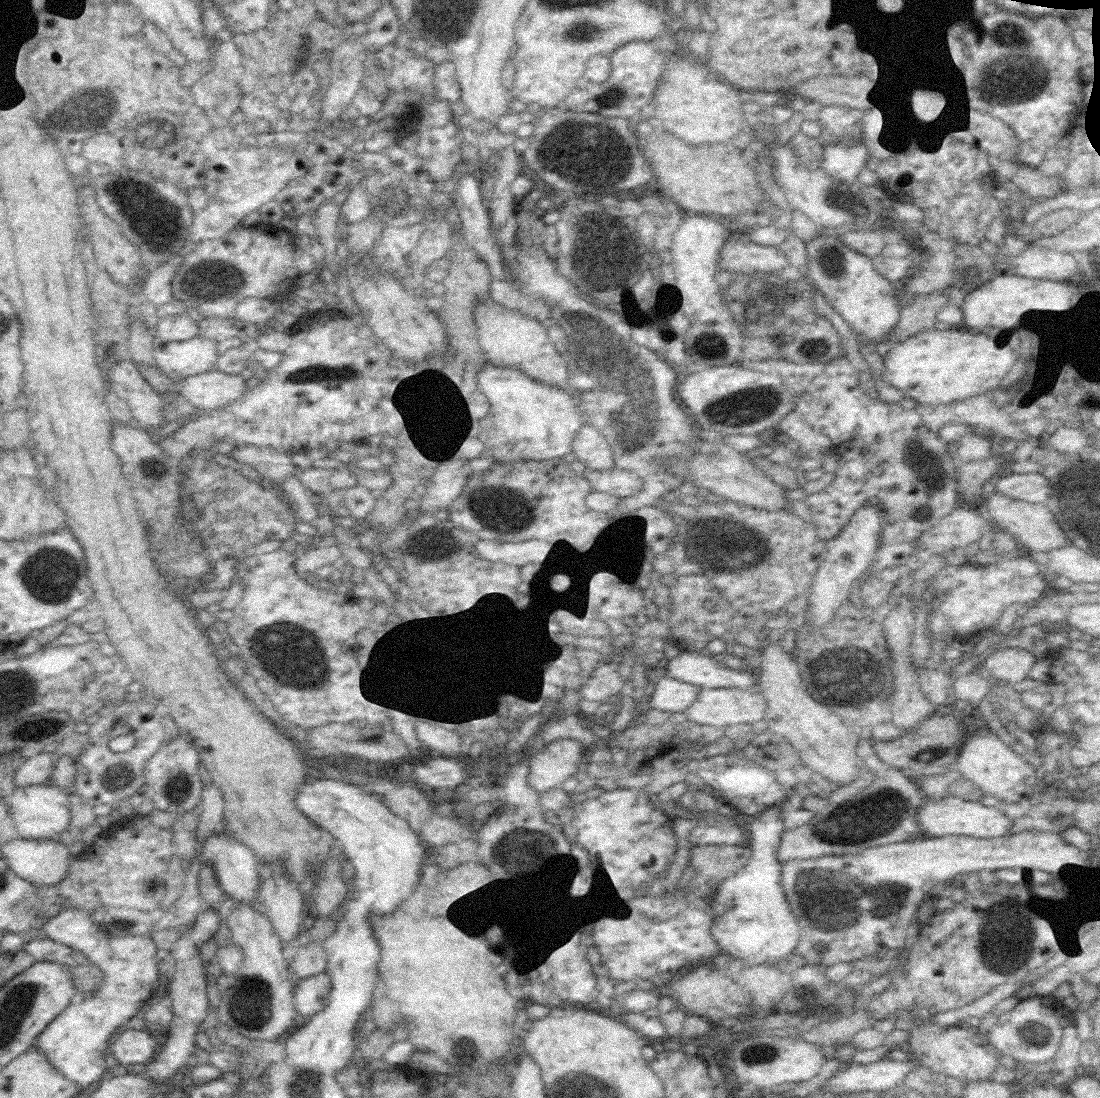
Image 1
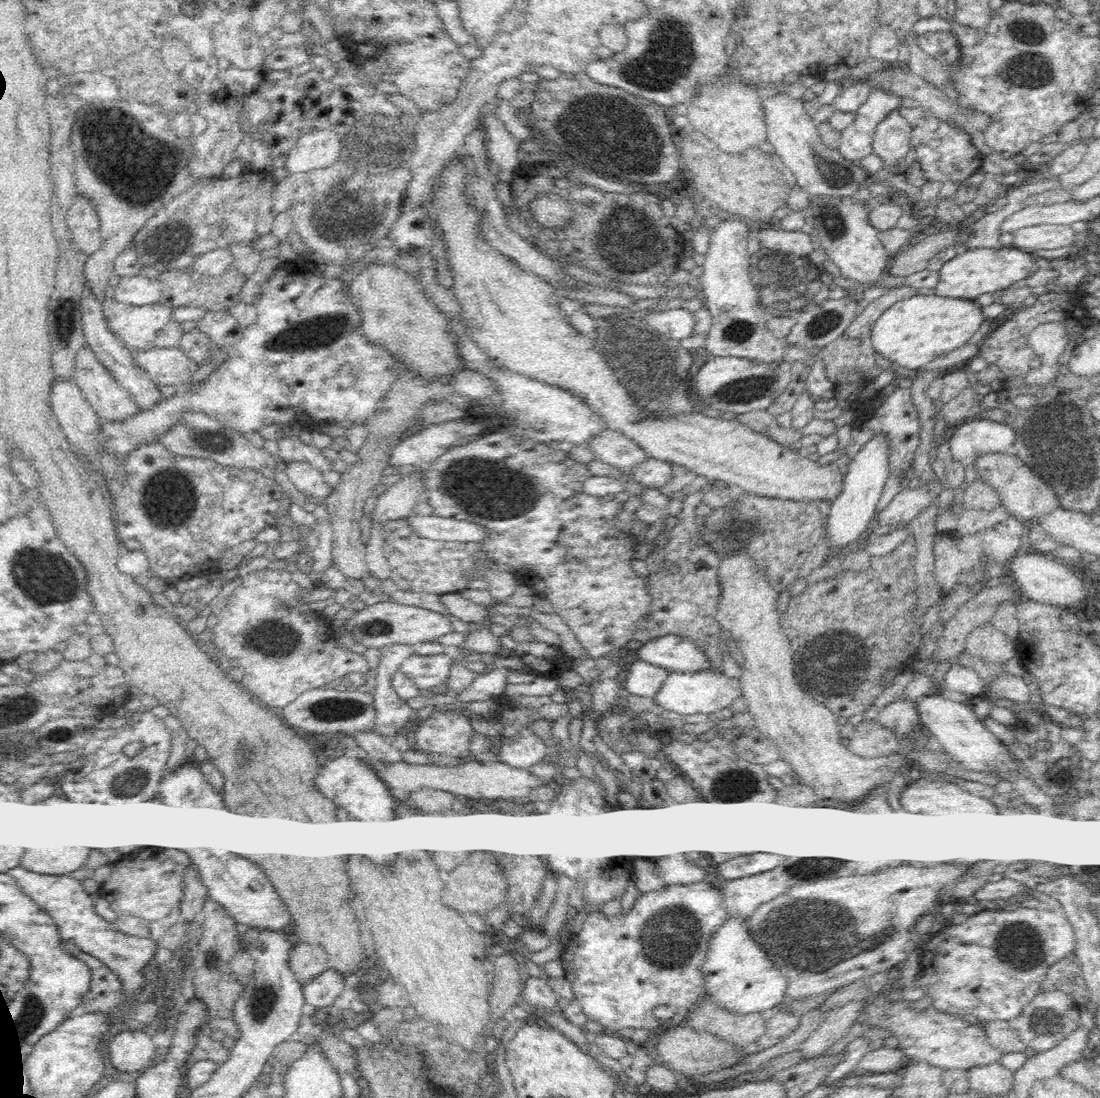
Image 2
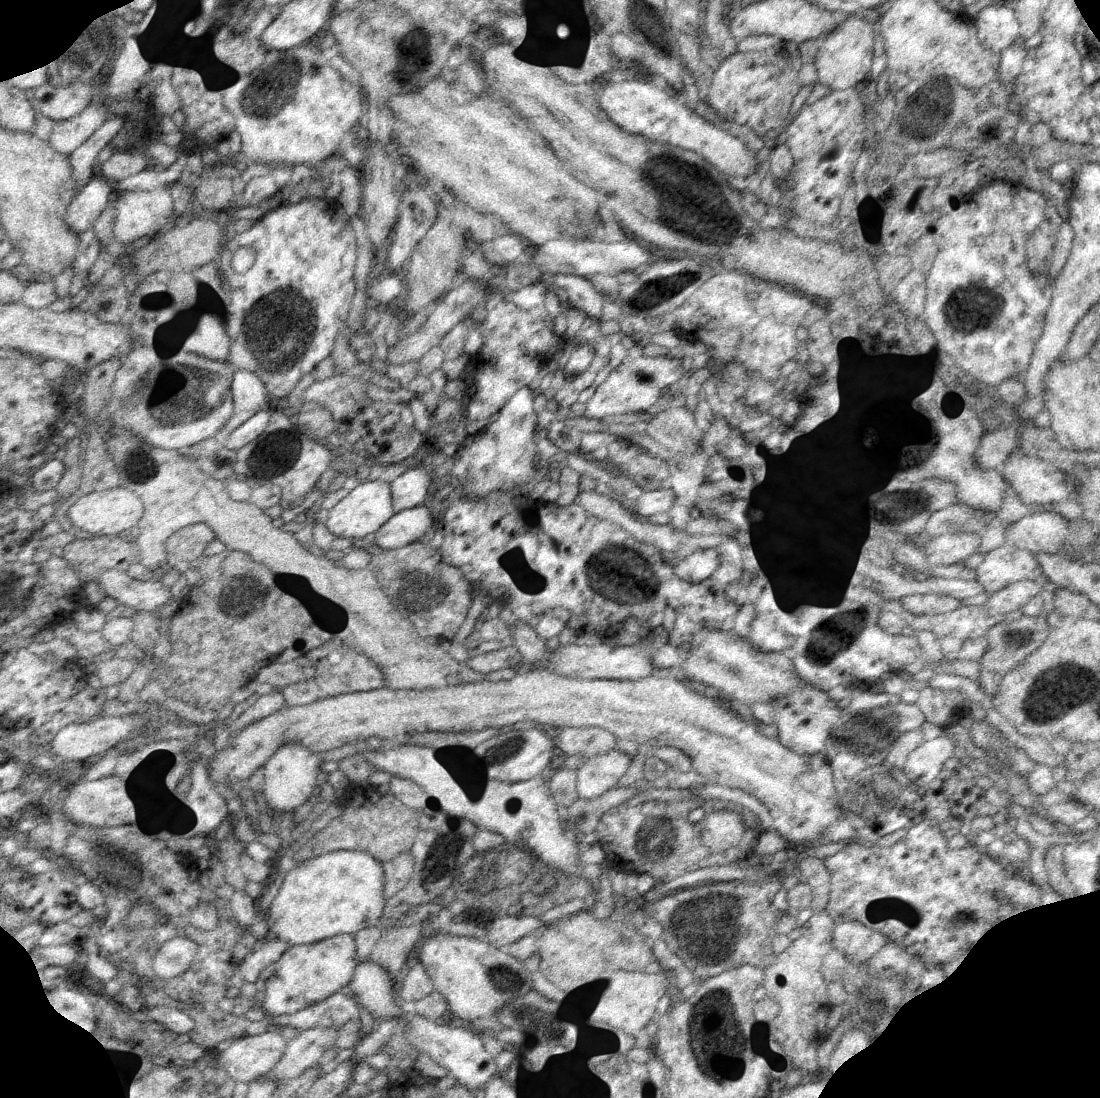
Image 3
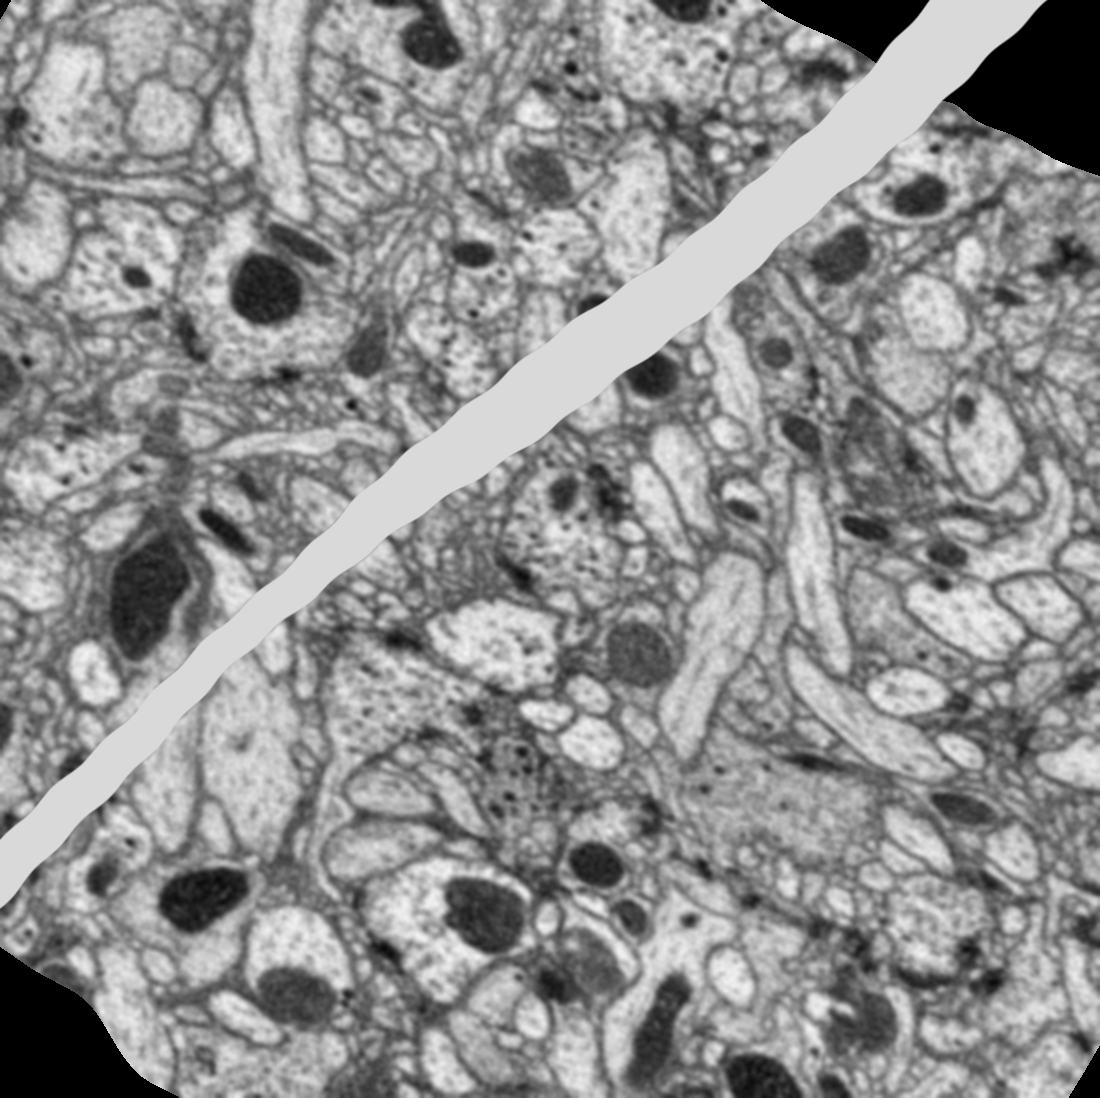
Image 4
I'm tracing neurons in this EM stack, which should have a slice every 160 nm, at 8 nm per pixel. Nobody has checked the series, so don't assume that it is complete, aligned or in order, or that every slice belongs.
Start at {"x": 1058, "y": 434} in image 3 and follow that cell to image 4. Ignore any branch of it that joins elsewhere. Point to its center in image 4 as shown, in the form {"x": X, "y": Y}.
{"x": 164, "y": 122}

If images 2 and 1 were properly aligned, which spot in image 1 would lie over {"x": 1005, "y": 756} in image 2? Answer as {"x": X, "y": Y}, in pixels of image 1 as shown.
{"x": 1006, "y": 762}

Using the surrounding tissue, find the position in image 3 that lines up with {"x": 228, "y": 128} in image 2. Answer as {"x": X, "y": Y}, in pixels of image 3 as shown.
{"x": 1005, "y": 745}

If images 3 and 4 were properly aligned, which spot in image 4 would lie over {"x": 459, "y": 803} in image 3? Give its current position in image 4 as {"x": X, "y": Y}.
{"x": 827, "y": 544}

